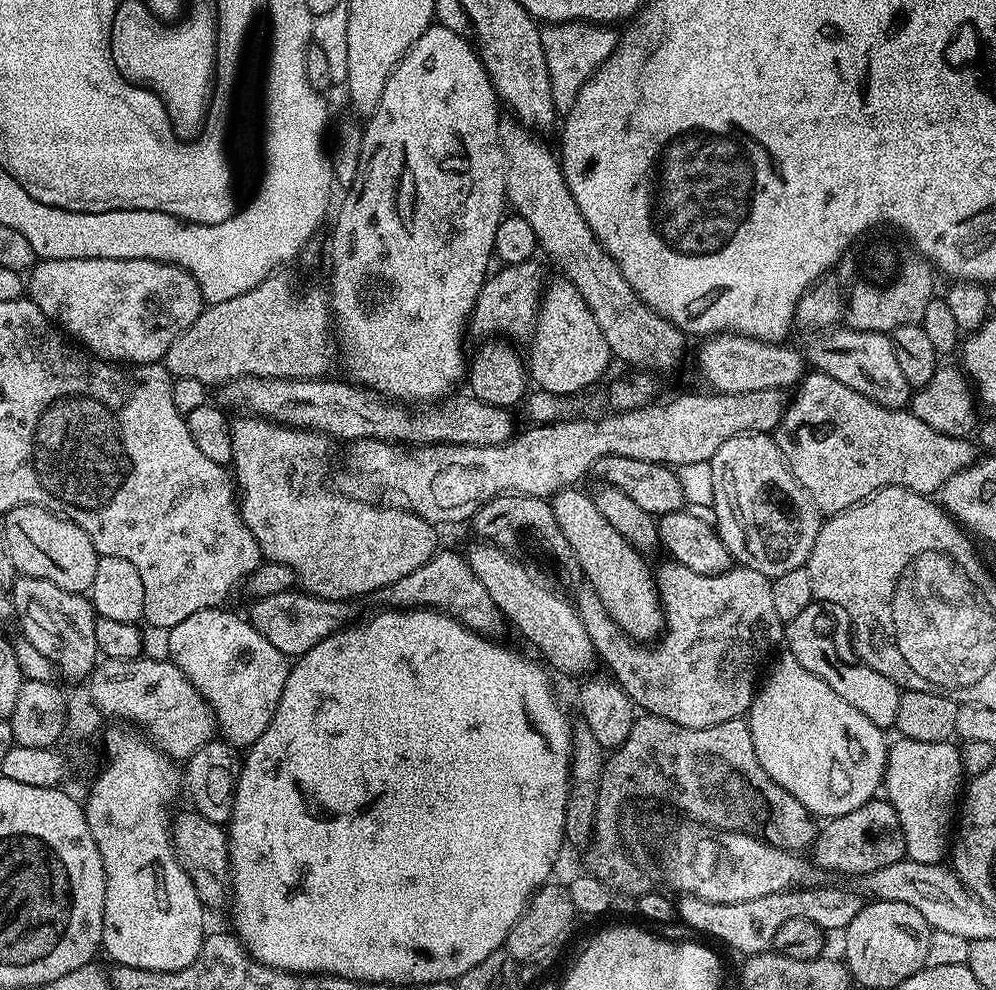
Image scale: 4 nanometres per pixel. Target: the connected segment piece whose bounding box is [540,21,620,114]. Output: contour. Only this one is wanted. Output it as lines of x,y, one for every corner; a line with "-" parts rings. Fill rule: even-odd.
565,21
563,24
547,25
540,31
542,50
546,57
546,66
550,70
550,86
554,94
556,111
567,114
574,106
582,86
597,69
608,60
619,44
619,33
608,26
585,21

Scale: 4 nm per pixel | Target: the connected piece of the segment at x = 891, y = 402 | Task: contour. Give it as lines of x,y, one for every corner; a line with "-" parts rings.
837,326
819,333
813,340
816,341
806,349
806,360
815,371
825,372
830,378
842,382
842,386
850,386
850,390
870,398
883,408
904,410
909,407
914,389
898,367
891,335
857,332
854,328

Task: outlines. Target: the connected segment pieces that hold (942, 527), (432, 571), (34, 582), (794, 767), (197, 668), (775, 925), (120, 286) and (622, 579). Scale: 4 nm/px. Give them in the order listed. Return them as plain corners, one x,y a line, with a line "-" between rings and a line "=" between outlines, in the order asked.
897,486
878,490
862,503
821,523
806,565
815,599
825,605
833,604
848,615
856,631
859,663
881,672
904,690
915,689
918,681
912,666
904,664
896,648
892,648
890,594
896,590
902,568
922,552
952,548
954,542
956,550
971,550
974,547
965,529
937,501
936,505
932,500
935,499
912,488
=
437,551
422,567
387,589
386,596
393,609
430,608
445,612
465,628
485,638
494,637
495,632
506,624
498,606
494,606
490,594
486,594
486,586
478,582
478,574
470,570
467,559
461,553
459,556
456,552
=
17,575
10,589
15,619
20,620
23,639
50,662
57,673
68,680
87,681
98,663
98,649
94,638
97,615
91,599
79,592
67,592
52,582
33,576
=
784,654
773,666
768,681
765,684
763,681
746,713
746,723
754,738
754,754
760,763
760,772
806,806
813,817
850,814
850,810
858,810
881,791
890,747
889,741
884,741
885,729
874,726
874,722
834,694
830,685
810,674
791,654
=
223,607
198,610
178,626
167,629
172,663
202,694
216,715
219,735
237,750
247,750
262,738
278,710
290,667
289,657
270,646
247,619
=
817,886
770,894
766,898
756,898
738,904
715,904
706,902
706,898
681,895
675,905
679,923
684,923
686,927
693,928
704,936
721,940
726,947
741,952
741,957
747,958
769,951
781,926
791,920
814,922
814,926
824,929
828,934
848,929
850,922
854,922
854,918
862,909
862,896
856,890
843,892
840,888
=
114,258
40,260
27,273
26,296
48,320
83,345
91,355
121,366
163,361
170,346
199,318
206,304
195,278
184,268
157,260
=
576,486
564,488
551,497
558,530
566,534
566,542
570,542
574,550
583,579
592,583
589,584
591,591
602,598
614,622
618,622
623,632
637,642
655,641
666,625
653,569
648,569
644,561
647,559
622,534
618,534
618,530
614,530
606,518
602,518
602,510
598,510
595,499
580,490

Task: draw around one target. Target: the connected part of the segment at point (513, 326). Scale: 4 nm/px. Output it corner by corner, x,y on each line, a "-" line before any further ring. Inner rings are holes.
530,259
521,264
510,264
501,267
501,272
493,271
489,275
472,312
470,328
473,333
476,331
478,335
484,336
480,338
507,338
512,342
527,341
531,337
536,331
536,316
540,313
540,279
544,276
543,270
536,263
535,259

